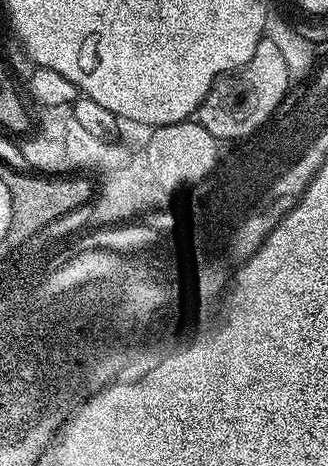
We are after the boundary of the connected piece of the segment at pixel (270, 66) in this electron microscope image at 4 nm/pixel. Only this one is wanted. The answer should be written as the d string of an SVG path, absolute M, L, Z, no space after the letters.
M261 42L259 51L250 54L250 62L246 62L235 72L229 72L227 76L220 76L212 83L212 89L199 106L198 123L210 130L217 142L226 142L229 136L250 132L272 111L272 106L284 91L284 84L284 63L280 52L274 44Z

